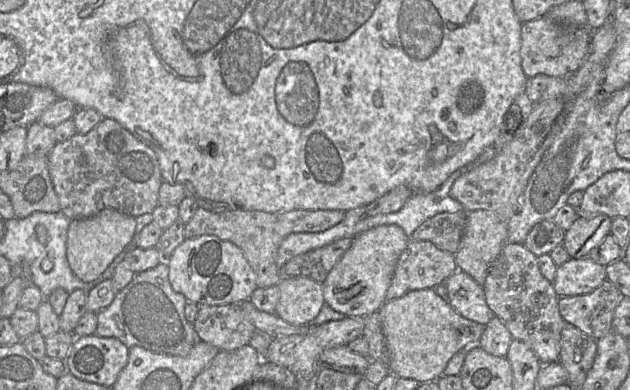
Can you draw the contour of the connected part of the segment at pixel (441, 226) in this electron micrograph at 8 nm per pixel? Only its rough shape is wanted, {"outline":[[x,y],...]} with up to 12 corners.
{"outline":[[469,212],[440,213],[412,240],[430,241],[454,254]]}

